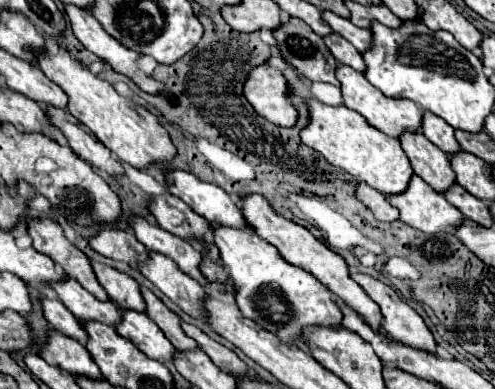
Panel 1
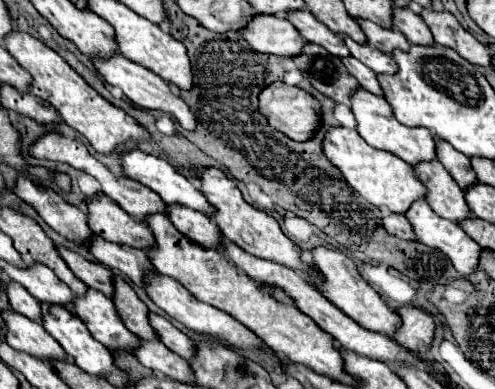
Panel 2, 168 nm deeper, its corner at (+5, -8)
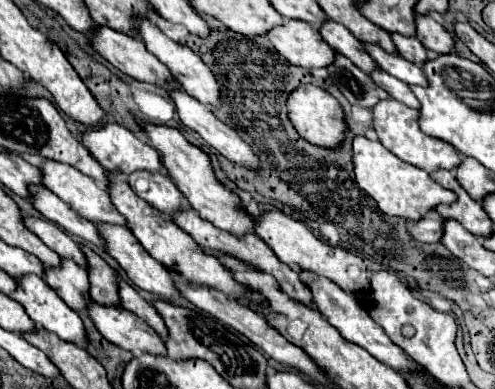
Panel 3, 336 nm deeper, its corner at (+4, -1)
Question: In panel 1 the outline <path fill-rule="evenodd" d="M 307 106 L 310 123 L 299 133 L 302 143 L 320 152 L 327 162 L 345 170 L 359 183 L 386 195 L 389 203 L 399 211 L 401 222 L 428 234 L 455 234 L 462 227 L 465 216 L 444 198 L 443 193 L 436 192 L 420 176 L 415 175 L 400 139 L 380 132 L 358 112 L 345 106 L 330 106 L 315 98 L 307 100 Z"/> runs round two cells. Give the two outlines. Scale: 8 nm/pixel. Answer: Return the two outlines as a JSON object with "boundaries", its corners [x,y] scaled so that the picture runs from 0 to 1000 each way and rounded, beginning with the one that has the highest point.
{"boundaries":[[[[636,252],[620,257],[620,272],[626,316],[604,342],[612,370],[646,391],[661,416],[697,437],[725,470],[741,473],[774,501],[814,499],[822,488],[838,445],[808,357],[768,339],[723,288],[697,272],[667,272]]],[[[842,450],[832,452],[826,478],[814,499],[780,501],[780,509],[806,542],[810,571],[857,599],[885,602],[887,596],[907,596],[919,602],[919,594],[933,584],[939,568],[939,555],[935,555],[933,545],[927,545],[917,527],[909,524],[897,509],[895,496],[875,488]]]]}

